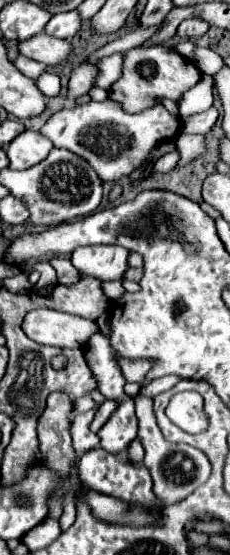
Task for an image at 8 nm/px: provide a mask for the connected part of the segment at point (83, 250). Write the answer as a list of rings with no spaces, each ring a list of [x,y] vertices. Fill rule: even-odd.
[[[96,245],[96,247],[78,247],[70,261],[72,265],[86,273],[94,275],[100,281],[122,279],[124,271],[128,269],[128,251],[118,245]]]

